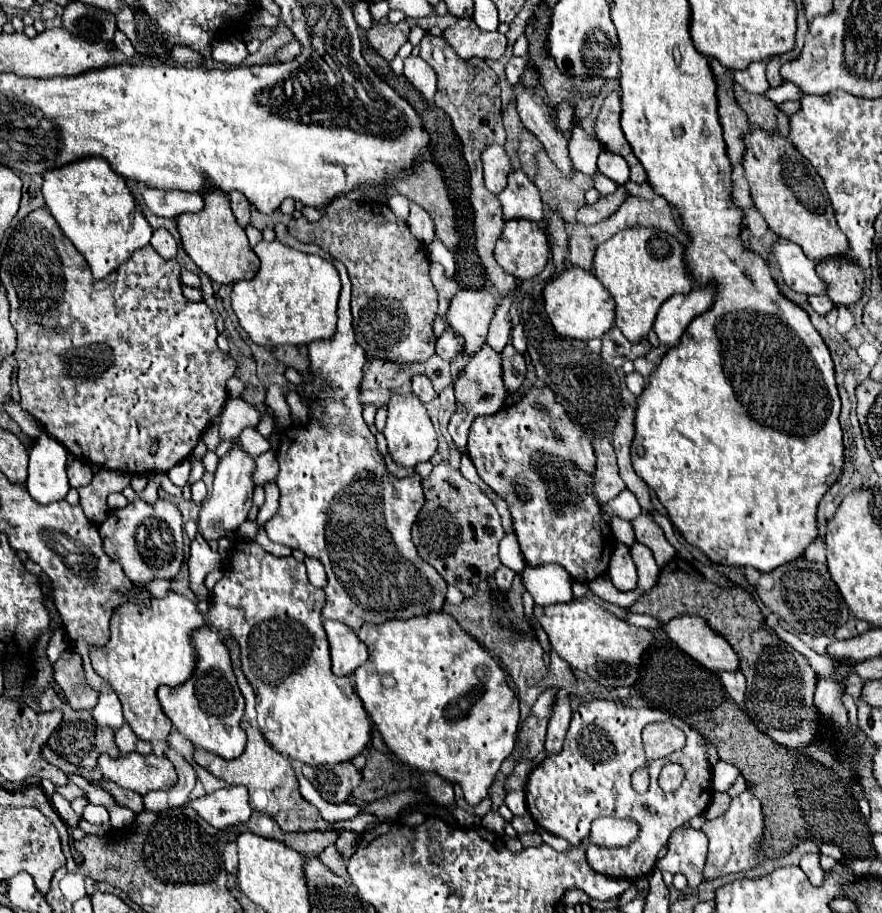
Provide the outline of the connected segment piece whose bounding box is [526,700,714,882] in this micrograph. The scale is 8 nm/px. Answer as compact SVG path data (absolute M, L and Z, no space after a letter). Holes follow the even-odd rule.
M588 700L588 702L582 702L576 706L566 740L564 740L564 746L562 746L562 752L558 756L546 758L544 762L540 762L532 770L528 786L526 786L526 806L528 806L532 820L540 828L548 830L554 836L568 840L572 846L578 846L590 834L590 824L596 818L614 816L614 818L622 818L622 820L634 820L640 828L638 838L634 842L630 842L628 846L618 846L618 848L598 848L598 846L590 844L588 846L588 860L596 872L636 882L654 870L656 860L658 860L658 852L666 846L670 834L676 828L680 828L682 824L686 824L690 818L694 818L706 810L706 806L710 804L712 792L714 792L712 790L712 764L708 760L708 742L702 734L688 728L676 716L670 716L670 714L660 712L656 708L630 708L620 702L612 702L612 700ZM652 722L672 722L674 726L678 726L686 734L686 746L666 758L648 762L644 756L644 750L642 750L642 730L644 730L644 726L652 724ZM668 762L678 762L686 770L684 782L674 792L664 792L658 786L658 776ZM642 764L648 764L650 788L646 794L636 794L632 790L630 776Z

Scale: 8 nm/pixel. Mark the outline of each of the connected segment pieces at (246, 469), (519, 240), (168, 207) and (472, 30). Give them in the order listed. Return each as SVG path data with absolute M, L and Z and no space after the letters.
M236 442L226 456L220 458L216 476L214 476L214 488L212 496L204 500L200 508L198 518L198 530L206 540L218 540L226 534L226 530L236 530L248 516L252 508L252 492L254 492L254 480L252 474L256 470L256 460L242 448L240 442Z
M522 218L508 220L496 242L494 258L508 274L528 280L542 272L550 258L548 236L538 222Z
M142 188L142 198L156 216L164 218L176 218L178 214L184 212L200 212L204 206L200 192L182 192L182 190L162 192L156 188Z
M459 18L454 26L444 30L444 38L456 48L462 58L498 60L506 50L506 36L496 32L484 32L476 28L472 18Z

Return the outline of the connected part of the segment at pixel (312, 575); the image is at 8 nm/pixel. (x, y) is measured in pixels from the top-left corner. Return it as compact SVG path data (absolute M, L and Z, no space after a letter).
M306 558L304 564L306 564L306 568L308 568L308 578L310 578L310 582L324 588L324 586L326 586L326 572L324 572L322 562L316 560L316 558Z

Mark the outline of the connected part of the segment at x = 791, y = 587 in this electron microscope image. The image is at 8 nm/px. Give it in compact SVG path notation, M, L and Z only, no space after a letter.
M798 558L798 560L784 564L768 574L748 568L748 582L756 588L760 600L766 606L770 606L770 610L774 614L778 614L788 624L792 624L796 632L804 632L810 636L816 636L816 634L834 636L834 632L842 624L846 624L850 618L848 606L842 600L834 580L830 578L826 564Z

